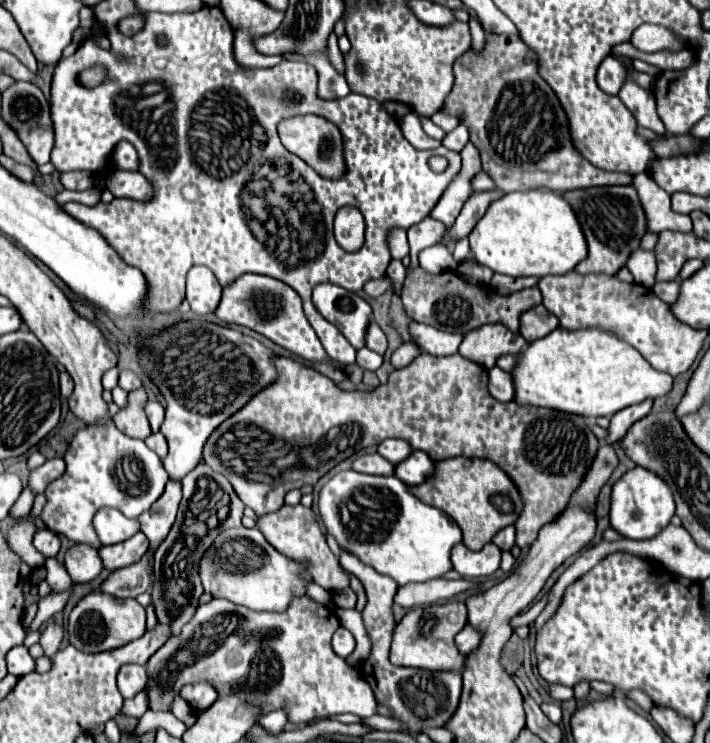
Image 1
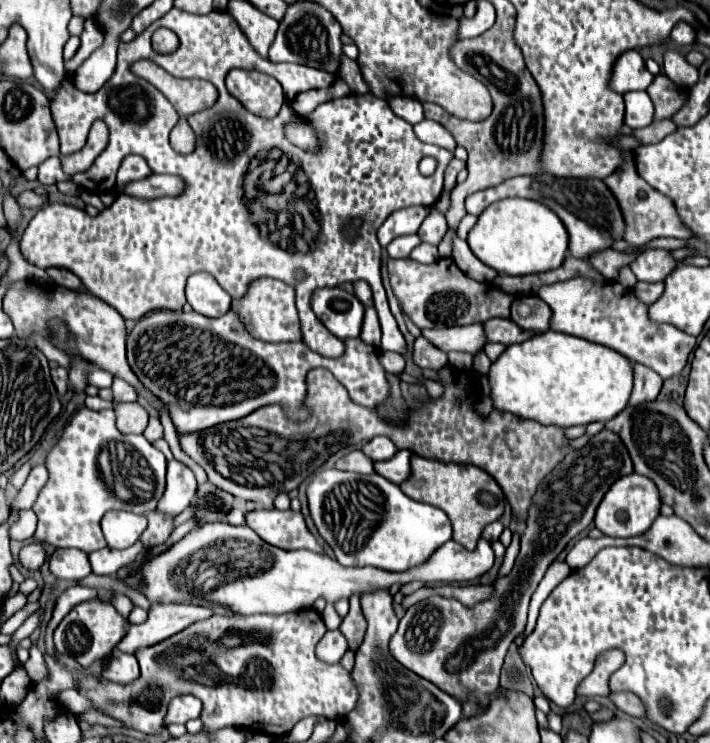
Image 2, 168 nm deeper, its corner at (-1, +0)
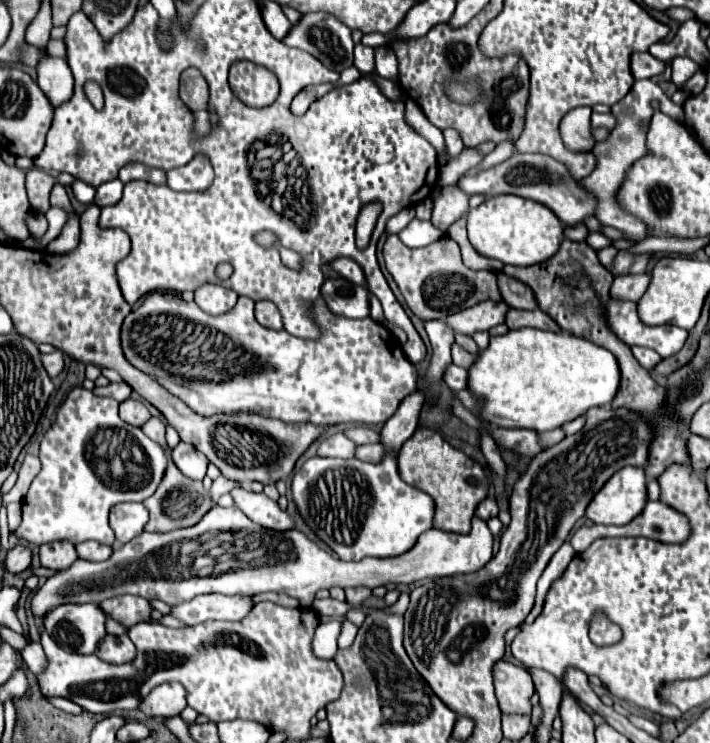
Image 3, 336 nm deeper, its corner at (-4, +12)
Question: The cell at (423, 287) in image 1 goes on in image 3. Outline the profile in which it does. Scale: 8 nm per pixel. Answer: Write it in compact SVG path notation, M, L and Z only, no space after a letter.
M388 236L384 244L384 260L388 272L394 276L408 308L420 320L446 318L458 310L470 308L482 300L502 300L496 274L490 270L474 272L462 264L460 248L450 236L442 236L424 248L408 248L398 236Z

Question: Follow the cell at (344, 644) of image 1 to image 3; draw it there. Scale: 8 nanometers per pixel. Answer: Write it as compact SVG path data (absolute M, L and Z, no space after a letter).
M330 620L330 622L320 622L314 638L312 638L312 654L316 658L322 660L332 660L336 648L336 640L338 640L338 620Z

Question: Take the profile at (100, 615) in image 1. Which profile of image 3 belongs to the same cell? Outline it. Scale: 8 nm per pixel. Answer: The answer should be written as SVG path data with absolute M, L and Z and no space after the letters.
M68 604L50 610L44 626L50 638L66 652L92 654L102 636L106 616L94 604Z

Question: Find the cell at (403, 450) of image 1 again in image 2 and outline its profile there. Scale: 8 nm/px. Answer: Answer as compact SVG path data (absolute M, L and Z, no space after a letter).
M377 436L373 438L371 442L367 442L363 448L361 448L367 456L371 456L371 460L391 460L397 452L395 444L387 438L387 436Z

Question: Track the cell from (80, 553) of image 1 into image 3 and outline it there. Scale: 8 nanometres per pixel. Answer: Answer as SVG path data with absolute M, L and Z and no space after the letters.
M54 542L54 544L42 544L38 550L40 564L50 570L62 570L68 568L78 554L74 552L74 544L70 542Z

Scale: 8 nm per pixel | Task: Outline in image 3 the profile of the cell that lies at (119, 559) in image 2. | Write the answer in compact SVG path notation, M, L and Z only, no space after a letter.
M90 540L90 542L80 542L80 544L76 544L76 552L78 552L78 558L82 558L82 560L100 562L100 560L110 558L112 548L110 548L110 546L102 546L102 544Z

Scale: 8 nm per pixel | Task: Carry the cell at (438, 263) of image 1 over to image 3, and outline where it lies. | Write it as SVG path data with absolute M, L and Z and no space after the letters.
M414 218L398 236L406 246L420 248L420 246L432 244L434 240L440 240L444 236L444 232L438 232L438 228L434 228L434 224L428 220Z

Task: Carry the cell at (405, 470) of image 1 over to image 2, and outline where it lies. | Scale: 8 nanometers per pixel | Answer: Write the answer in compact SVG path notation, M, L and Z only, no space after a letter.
M399 450L391 460L385 462L375 462L377 474L385 476L387 480L401 484L411 476L411 452L409 450Z

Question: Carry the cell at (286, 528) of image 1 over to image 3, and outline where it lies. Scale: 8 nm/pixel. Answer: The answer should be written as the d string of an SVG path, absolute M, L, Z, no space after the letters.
M234 488L230 492L234 498L234 504L256 524L270 528L270 530L290 530L294 528L292 518L286 510L280 510L274 500L270 500L266 494L256 494L246 488Z

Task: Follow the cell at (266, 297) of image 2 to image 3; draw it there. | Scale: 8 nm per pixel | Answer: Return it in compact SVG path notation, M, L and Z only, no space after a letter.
M270 300L256 302L256 320L266 328L274 328L274 330L282 328L282 316L280 316L276 304Z

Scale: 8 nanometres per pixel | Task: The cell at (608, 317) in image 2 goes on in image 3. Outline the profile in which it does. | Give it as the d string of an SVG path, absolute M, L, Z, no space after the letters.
M610 300L606 306L606 318L616 336L628 346L646 346L656 350L662 358L676 354L688 332L678 326L646 326L640 322L636 304L624 300Z

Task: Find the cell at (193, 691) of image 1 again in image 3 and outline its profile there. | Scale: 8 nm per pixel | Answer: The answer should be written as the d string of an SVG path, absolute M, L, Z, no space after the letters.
M178 682L158 684L138 706L138 710L144 712L148 718L178 716L184 708L186 708L186 690Z

